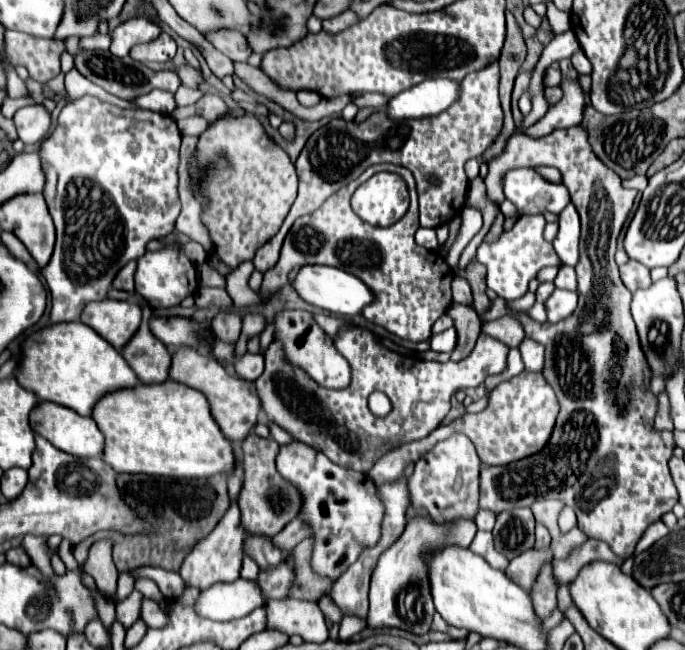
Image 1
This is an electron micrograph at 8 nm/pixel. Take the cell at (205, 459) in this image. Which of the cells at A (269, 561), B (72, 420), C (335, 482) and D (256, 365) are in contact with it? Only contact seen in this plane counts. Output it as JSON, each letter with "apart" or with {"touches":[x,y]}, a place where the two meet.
{"A":"apart","B":{"touches":[101,433]},"C":"apart","D":"apart"}

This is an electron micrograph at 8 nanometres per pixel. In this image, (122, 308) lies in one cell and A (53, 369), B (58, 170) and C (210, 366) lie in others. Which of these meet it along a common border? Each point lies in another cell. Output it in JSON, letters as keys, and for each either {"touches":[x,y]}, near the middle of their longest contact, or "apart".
{"A":{"touches":[100,335]},"B":{"touches":[88,303]},"C":"apart"}

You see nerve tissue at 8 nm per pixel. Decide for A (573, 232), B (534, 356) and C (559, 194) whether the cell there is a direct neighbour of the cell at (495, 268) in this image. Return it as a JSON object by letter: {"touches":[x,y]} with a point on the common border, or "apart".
{"A":{"touches":[556,253]},"B":"apart","C":{"touches":[530,214]}}

